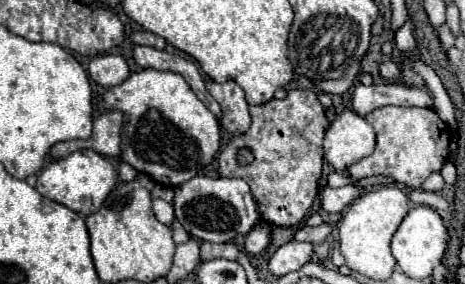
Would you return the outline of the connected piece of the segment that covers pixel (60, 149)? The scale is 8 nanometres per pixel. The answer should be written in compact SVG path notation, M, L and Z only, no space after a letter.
M108 111L108 113L100 115L98 119L94 119L90 139L74 139L74 141L56 143L50 149L50 157L62 159L80 149L92 149L92 151L98 151L100 155L116 157L120 151L120 127L122 127L122 113Z

